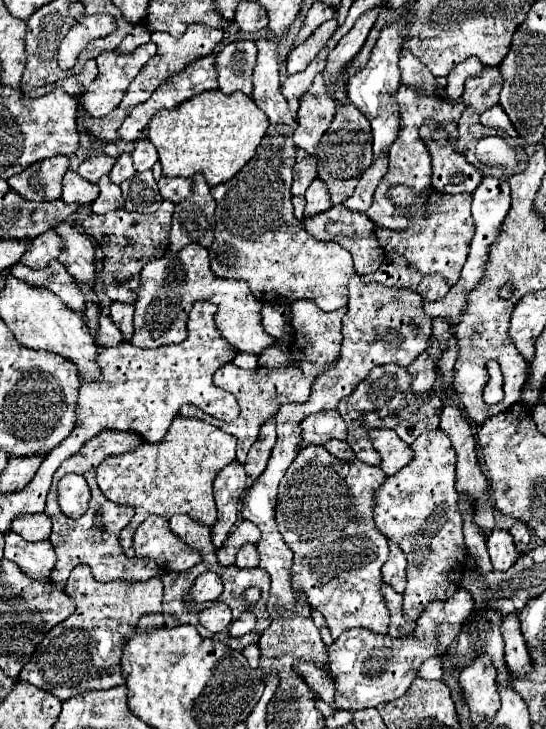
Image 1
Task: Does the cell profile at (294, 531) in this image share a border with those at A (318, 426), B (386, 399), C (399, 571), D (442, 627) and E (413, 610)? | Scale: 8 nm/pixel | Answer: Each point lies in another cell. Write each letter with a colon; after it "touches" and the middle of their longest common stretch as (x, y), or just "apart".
A: touches (312, 444)
B: touches (366, 463)
C: touches (384, 563)
D: touches (360, 627)
E: touches (373, 512)

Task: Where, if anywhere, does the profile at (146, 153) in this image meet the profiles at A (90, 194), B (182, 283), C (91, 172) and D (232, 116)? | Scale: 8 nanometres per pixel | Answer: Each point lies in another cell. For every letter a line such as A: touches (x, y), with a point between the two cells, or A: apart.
A: apart
B: apart
C: apart
D: touches (155, 148)

